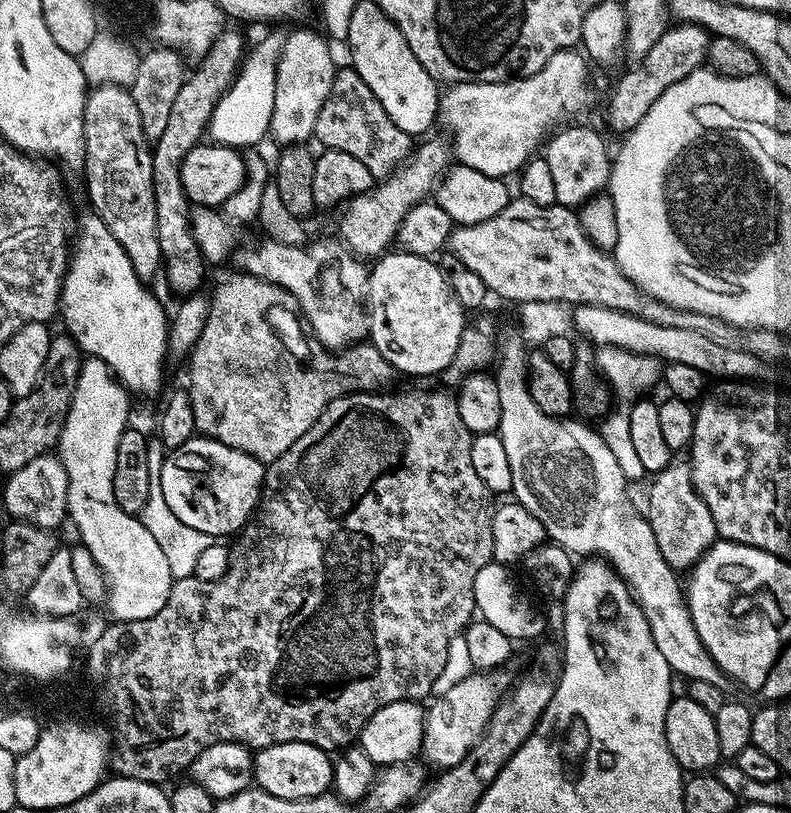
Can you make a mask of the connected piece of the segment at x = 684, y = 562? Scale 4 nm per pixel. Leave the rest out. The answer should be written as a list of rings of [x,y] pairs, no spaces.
[[[673,458],[666,466],[666,470],[655,473],[651,477],[652,485],[648,488],[648,512],[646,508],[646,519],[650,530],[654,530],[654,538],[658,542],[658,550],[662,550],[662,558],[673,570],[691,570],[700,561],[701,556],[708,553],[708,547],[716,543],[716,523],[710,518],[710,510],[706,502],[698,494],[698,490],[692,481],[692,465],[687,459]]]

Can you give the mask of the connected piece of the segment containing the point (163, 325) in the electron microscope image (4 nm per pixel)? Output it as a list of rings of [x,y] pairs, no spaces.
[[[81,223],[70,252],[68,273],[64,275],[64,285],[60,291],[59,315],[64,316],[67,335],[75,340],[81,353],[106,362],[116,379],[126,388],[132,384],[132,376],[156,376],[156,364],[166,364],[168,353],[168,327],[170,316],[164,313],[162,305],[156,301],[149,285],[134,274],[126,250],[115,246],[92,248],[92,228]]]

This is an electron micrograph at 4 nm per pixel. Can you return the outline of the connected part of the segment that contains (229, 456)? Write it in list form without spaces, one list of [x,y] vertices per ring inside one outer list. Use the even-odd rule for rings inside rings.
[[[195,436],[165,457],[162,466],[163,497],[166,506],[174,510],[186,526],[202,530],[202,534],[213,538],[228,538],[239,533],[257,507],[265,471],[265,465],[252,455],[217,440]]]

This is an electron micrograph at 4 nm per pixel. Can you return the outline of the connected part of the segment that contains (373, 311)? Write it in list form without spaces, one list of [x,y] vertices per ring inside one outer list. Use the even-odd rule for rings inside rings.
[[[389,251],[371,265],[368,274],[368,336],[397,373],[432,376],[450,366],[466,327],[466,310],[448,284],[441,265],[429,257]]]

